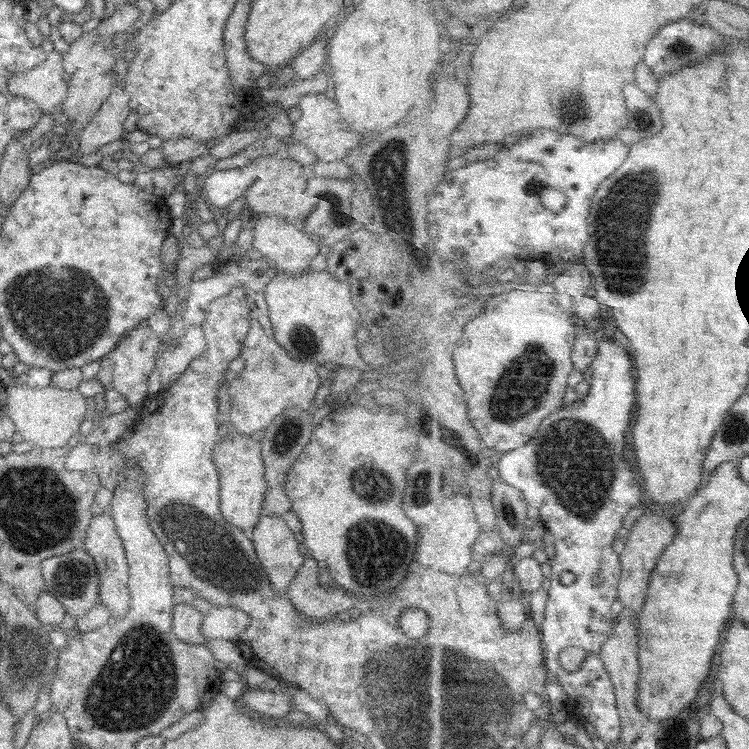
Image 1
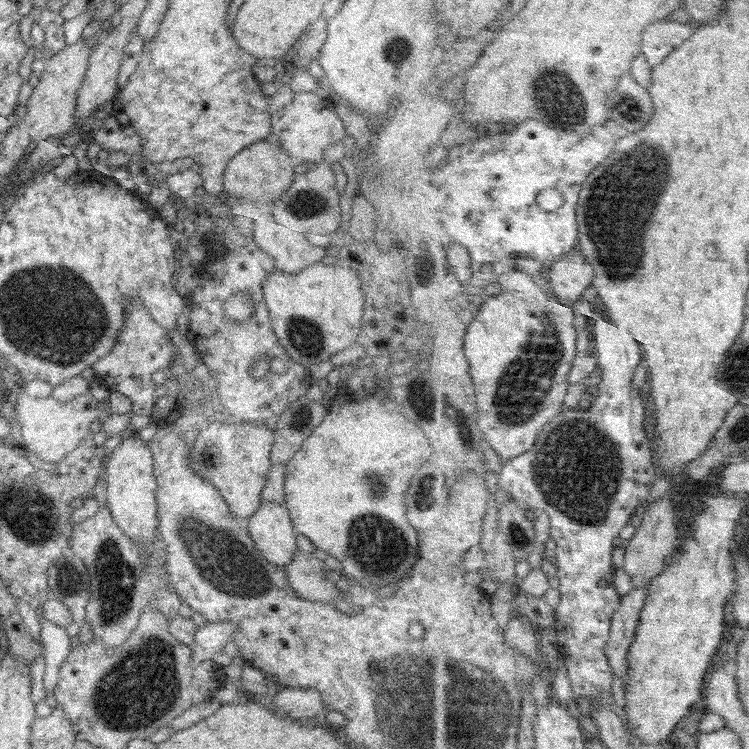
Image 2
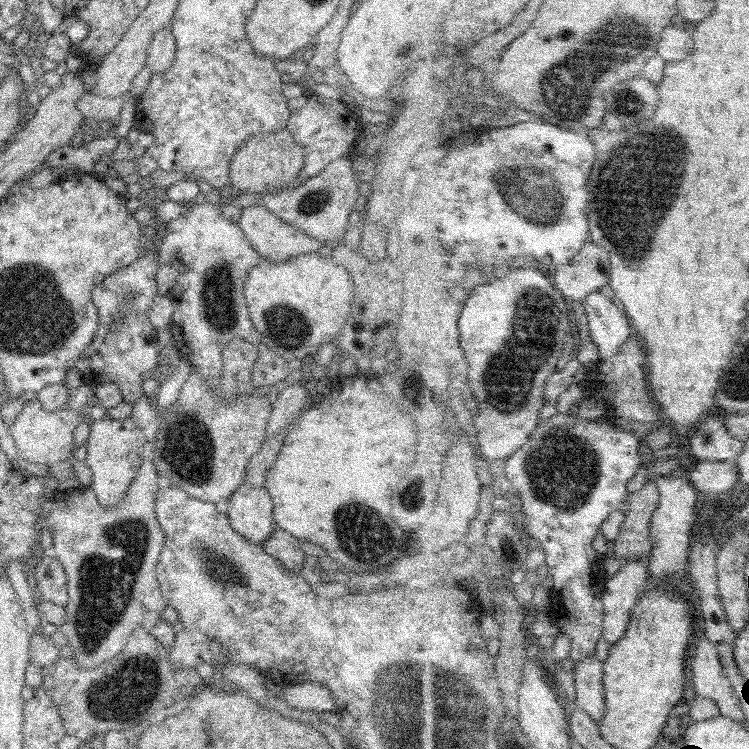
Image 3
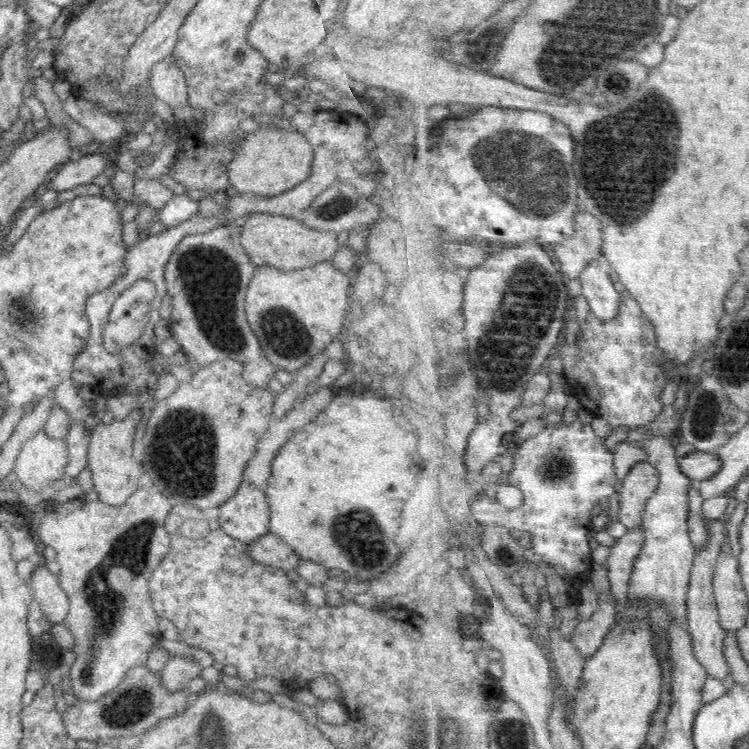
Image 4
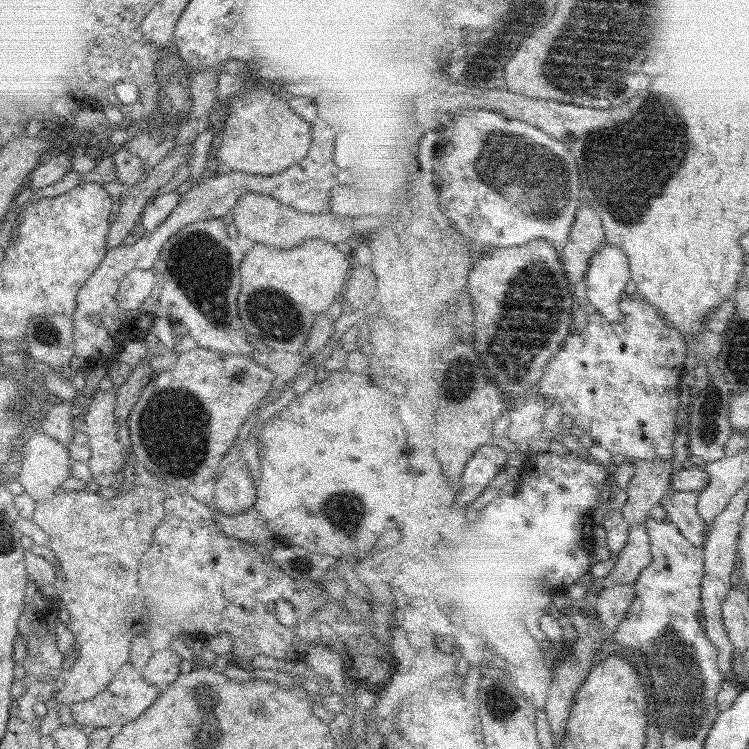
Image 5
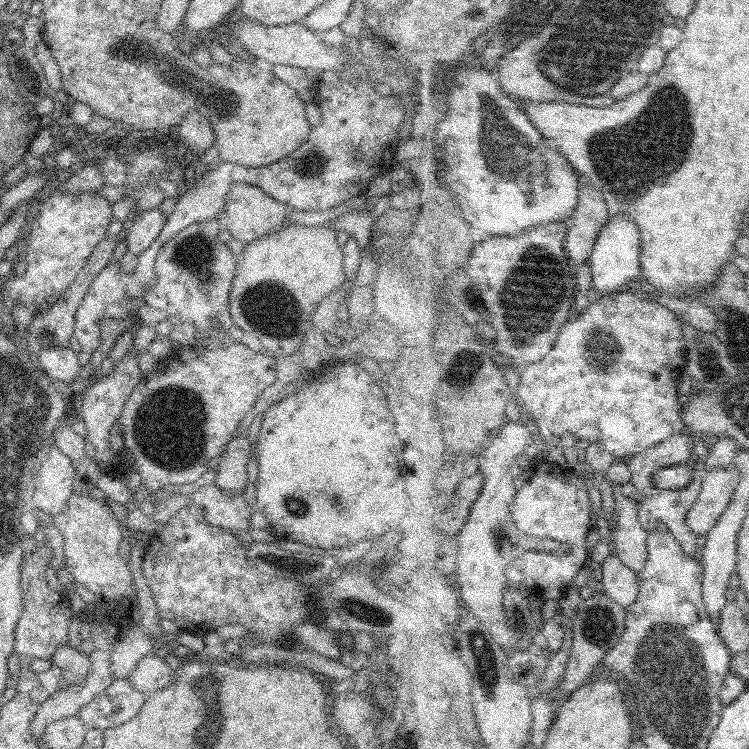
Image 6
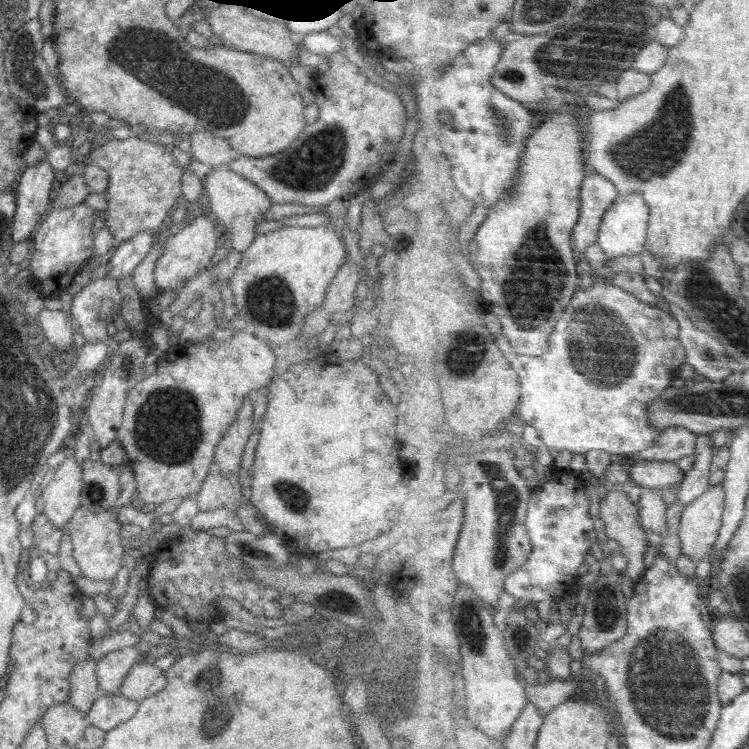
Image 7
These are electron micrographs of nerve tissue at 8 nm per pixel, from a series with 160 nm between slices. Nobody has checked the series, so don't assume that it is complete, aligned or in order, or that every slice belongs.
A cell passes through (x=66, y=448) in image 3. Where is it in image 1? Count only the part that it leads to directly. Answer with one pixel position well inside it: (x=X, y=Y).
(x=46, y=418)

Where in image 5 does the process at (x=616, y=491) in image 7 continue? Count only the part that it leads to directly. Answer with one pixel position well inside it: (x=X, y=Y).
(x=637, y=557)

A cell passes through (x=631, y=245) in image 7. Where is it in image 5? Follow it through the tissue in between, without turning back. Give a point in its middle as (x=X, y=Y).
(x=611, y=272)

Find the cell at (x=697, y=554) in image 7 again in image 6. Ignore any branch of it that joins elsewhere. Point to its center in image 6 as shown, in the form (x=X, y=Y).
(x=721, y=486)

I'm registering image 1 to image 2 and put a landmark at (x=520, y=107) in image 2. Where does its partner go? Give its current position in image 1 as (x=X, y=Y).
(x=524, y=109)

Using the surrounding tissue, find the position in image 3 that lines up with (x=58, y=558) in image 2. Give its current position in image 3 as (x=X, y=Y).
(x=46, y=553)

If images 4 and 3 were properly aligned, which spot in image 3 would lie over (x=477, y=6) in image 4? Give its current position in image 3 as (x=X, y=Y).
(x=481, y=19)

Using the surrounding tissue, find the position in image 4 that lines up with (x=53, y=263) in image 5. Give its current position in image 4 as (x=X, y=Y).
(x=57, y=276)

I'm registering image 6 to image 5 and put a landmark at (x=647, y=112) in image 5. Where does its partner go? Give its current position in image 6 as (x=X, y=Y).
(x=647, y=112)

